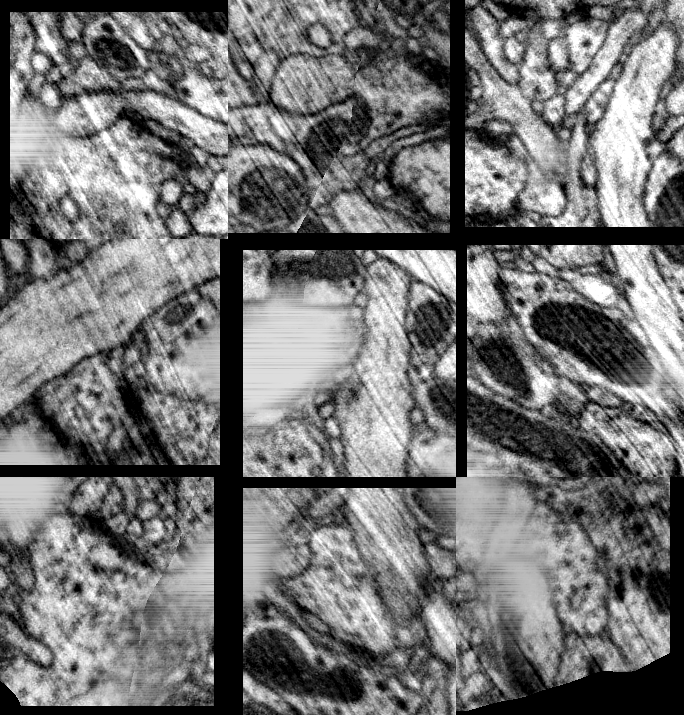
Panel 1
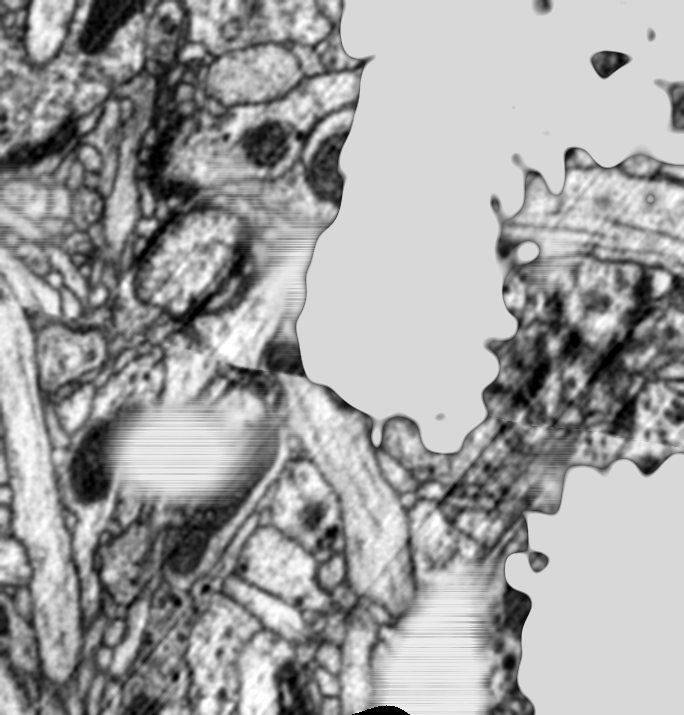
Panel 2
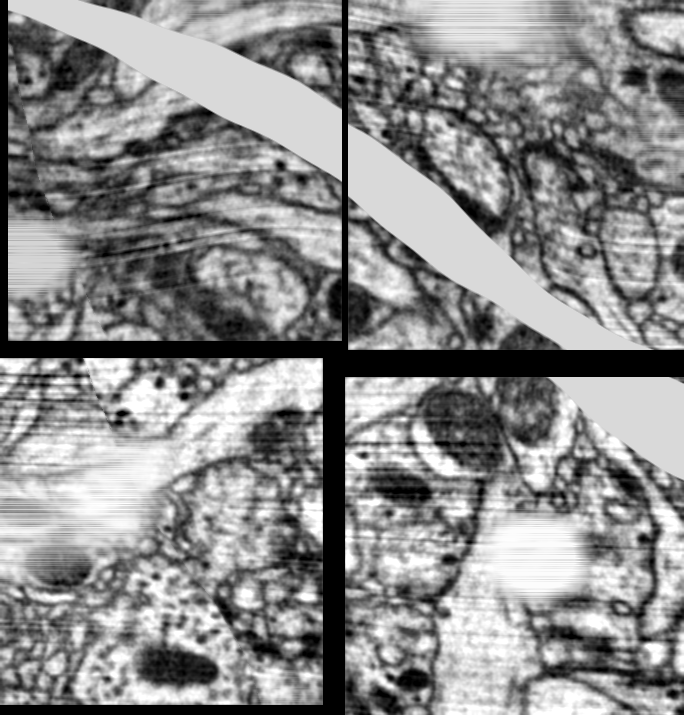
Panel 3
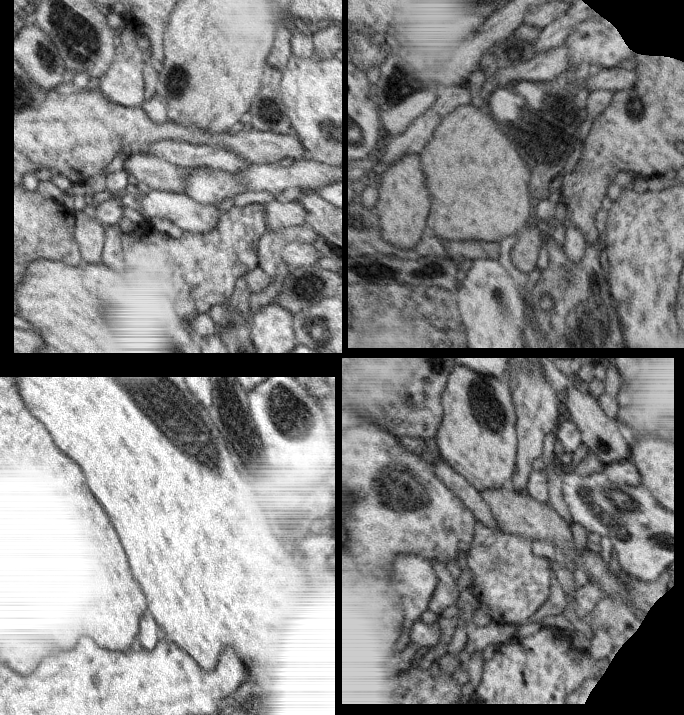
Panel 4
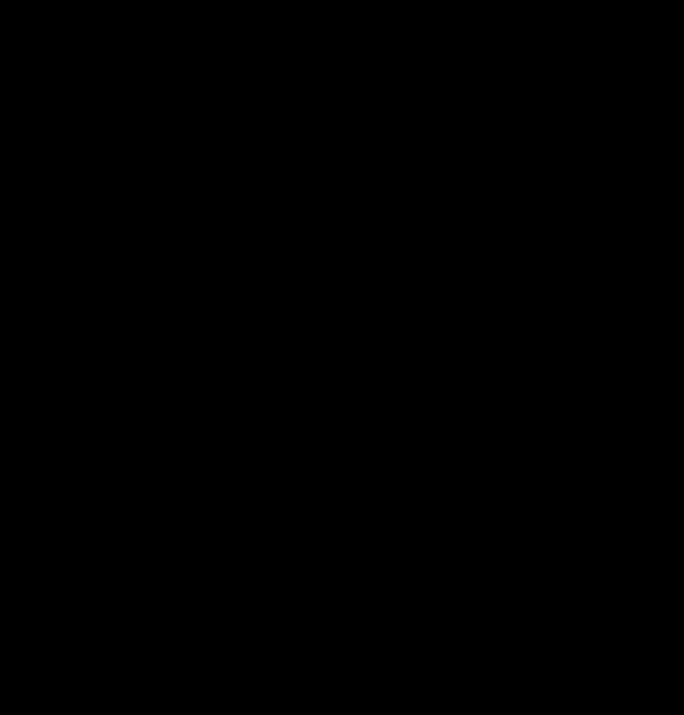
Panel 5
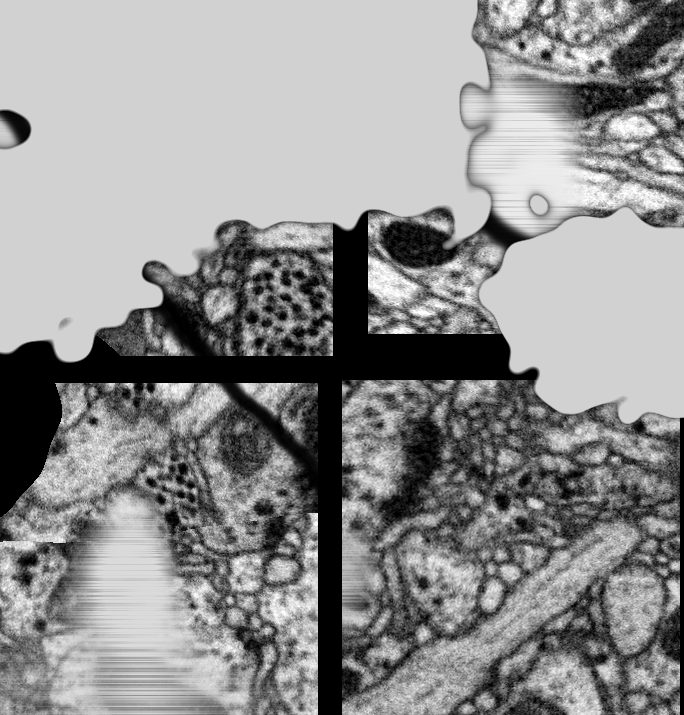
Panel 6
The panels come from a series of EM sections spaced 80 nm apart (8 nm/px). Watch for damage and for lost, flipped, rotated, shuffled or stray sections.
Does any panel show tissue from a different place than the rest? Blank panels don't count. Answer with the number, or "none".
4

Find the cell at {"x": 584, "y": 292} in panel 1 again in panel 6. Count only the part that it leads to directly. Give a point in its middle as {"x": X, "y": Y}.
{"x": 625, "y": 126}

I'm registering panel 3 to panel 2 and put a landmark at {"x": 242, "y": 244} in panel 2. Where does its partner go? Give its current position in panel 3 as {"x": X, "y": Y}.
{"x": 480, "y": 215}

